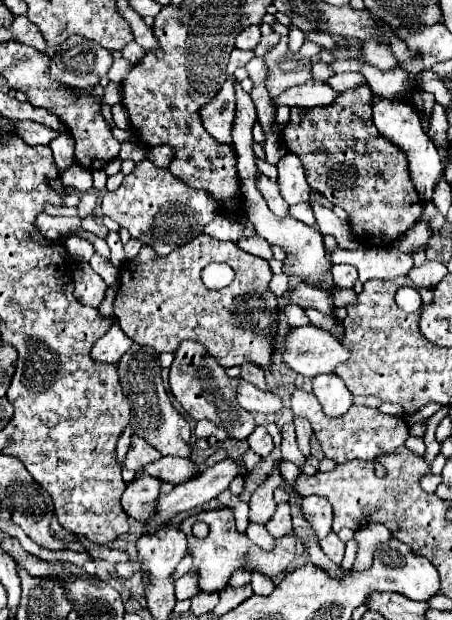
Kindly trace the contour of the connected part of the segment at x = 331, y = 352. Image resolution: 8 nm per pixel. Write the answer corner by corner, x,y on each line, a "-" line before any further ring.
307,325
291,329
283,351
283,361
299,375
313,379
319,373
333,373
333,369
349,359
345,349
329,331

